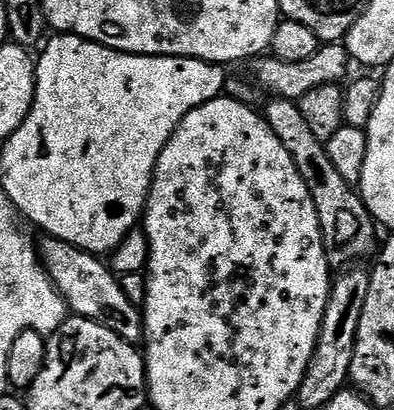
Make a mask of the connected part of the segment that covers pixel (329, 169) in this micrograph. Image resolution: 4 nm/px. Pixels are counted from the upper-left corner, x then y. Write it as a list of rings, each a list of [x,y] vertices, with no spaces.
[[[271,97],[268,100],[267,111],[265,110],[267,124],[269,129],[273,129],[273,133],[277,133],[281,145],[289,149],[293,157],[293,165],[297,165],[297,173],[301,173],[301,181],[305,181],[305,189],[309,189],[309,197],[313,197],[327,262],[332,268],[343,269],[348,265],[370,260],[377,251],[377,239],[375,243],[377,224],[364,205],[362,195],[337,173],[336,167],[329,159],[325,144],[309,130],[305,117],[301,117],[298,102],[294,99],[278,97]]]

